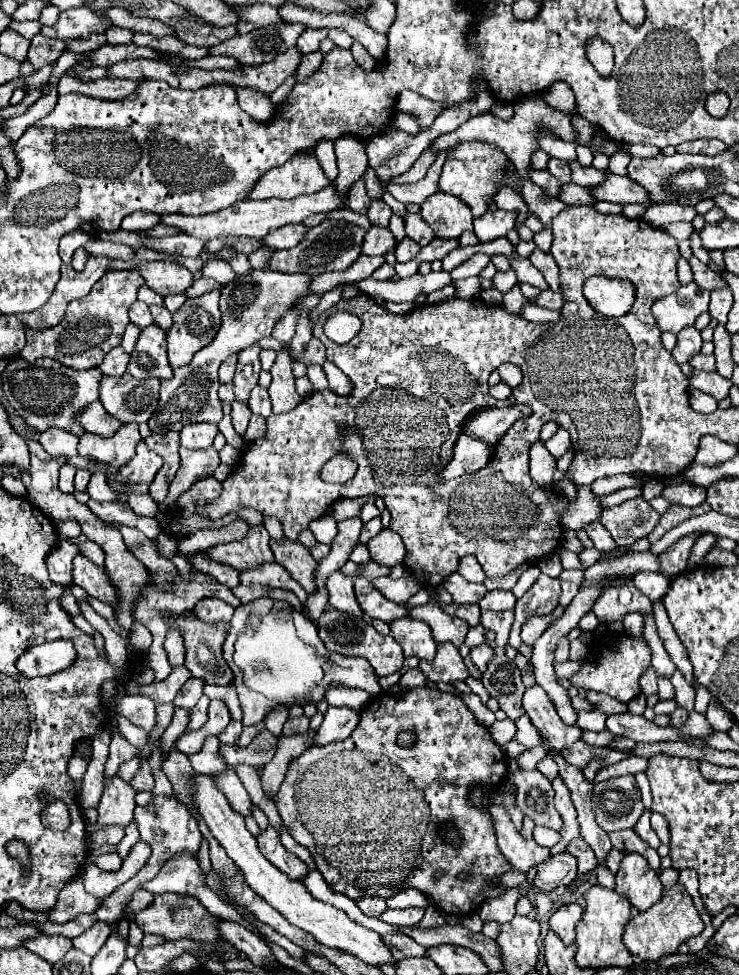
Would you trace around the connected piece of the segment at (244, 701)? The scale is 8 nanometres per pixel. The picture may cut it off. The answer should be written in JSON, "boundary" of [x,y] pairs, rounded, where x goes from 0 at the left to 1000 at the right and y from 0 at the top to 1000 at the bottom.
{"boundary":[[[329,622],[318,626],[311,638],[310,652],[302,663],[302,671],[304,671],[304,677],[313,681],[313,685],[318,679],[318,683],[326,689],[326,702],[334,706],[334,708],[329,708],[329,704],[321,706],[329,730],[329,738],[326,738],[329,745],[342,745],[356,741],[361,730],[375,722],[394,724],[399,720],[413,722],[415,718],[432,720],[445,699],[456,699],[472,706],[488,706],[488,708],[497,708],[502,714],[513,714],[518,710],[518,706],[510,699],[513,695],[507,693],[507,689],[502,687],[502,681],[494,675],[478,675],[464,671],[432,673],[424,663],[402,654],[396,636],[394,634],[380,636],[375,626],[353,634],[342,652],[323,650],[329,649]]]}

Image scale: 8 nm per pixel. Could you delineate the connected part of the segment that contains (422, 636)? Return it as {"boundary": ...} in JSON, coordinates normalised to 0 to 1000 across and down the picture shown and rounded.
{"boundary":[[[553,632],[529,638],[529,652],[543,661],[548,675],[564,673],[583,677],[589,675],[591,661],[583,654],[583,646],[578,646],[575,638],[559,636]]]}

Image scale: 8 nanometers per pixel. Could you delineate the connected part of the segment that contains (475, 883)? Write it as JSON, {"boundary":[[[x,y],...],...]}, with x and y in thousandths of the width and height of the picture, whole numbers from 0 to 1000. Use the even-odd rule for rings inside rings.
{"boundary":[[[559,706],[548,714],[518,710],[513,716],[502,716],[502,720],[488,728],[488,738],[470,759],[448,761],[442,765],[421,765],[405,777],[394,779],[383,806],[369,821],[391,855],[426,878],[432,894],[453,915],[461,915],[475,923],[486,923],[491,919],[526,921],[540,913],[564,911],[599,937],[605,939],[616,937],[627,942],[643,935],[659,921],[673,921],[683,913],[681,909],[673,909],[673,903],[678,896],[691,892],[691,886],[673,870],[664,835],[640,829],[632,821],[632,814],[643,804],[675,806],[686,792],[683,784],[686,784],[686,775],[681,773],[678,765],[667,761],[662,749],[643,738],[643,734],[635,730],[635,726],[624,716],[616,716],[608,710],[594,710],[589,706]],[[545,749],[556,749],[564,753],[564,761],[556,767],[537,765],[537,753]],[[459,769],[486,769],[488,773],[497,773],[497,909],[480,909],[480,905],[470,905],[464,896],[448,896],[453,888],[448,888],[448,884],[442,884],[442,880],[432,876],[432,868],[426,868],[426,855],[421,855],[421,851],[410,847],[410,839],[405,839],[405,831],[399,831],[399,802],[410,798],[410,790],[421,790],[421,782],[432,782],[437,773],[459,773]],[[513,843],[572,843],[572,859],[567,859],[567,872],[562,872],[562,884],[556,884],[556,892],[551,892],[545,901],[524,901],[524,896],[513,896],[513,859],[518,859],[518,855],[513,855]],[[605,843],[613,843],[624,855],[627,866],[621,870],[605,866],[597,859]],[[624,894],[635,894],[637,901],[621,903]]]}

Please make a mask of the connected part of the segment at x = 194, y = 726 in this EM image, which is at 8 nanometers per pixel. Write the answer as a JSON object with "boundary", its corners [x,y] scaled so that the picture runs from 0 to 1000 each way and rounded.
{"boundary":[[[272,714],[272,718],[258,728],[256,743],[253,743],[253,749],[256,751],[267,751],[280,741],[280,726],[283,726],[283,716],[280,714]]]}

